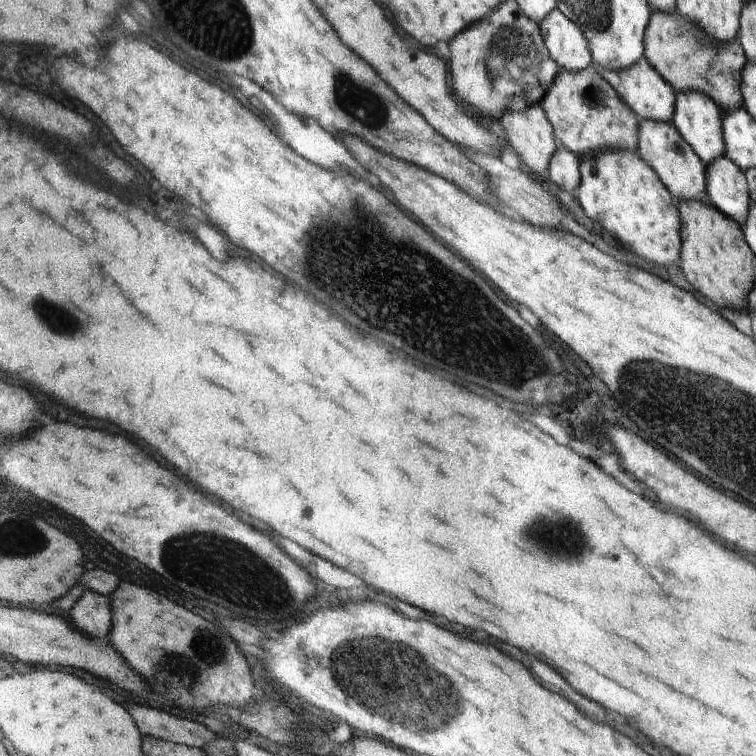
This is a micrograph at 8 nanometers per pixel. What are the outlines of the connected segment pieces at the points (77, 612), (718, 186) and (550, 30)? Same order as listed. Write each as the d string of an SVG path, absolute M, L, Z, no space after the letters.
M87 590L69 612L71 622L86 635L110 638L115 627L115 604L110 595Z
M725 154L709 166L708 201L741 226L748 222L748 187L742 169Z
M558 7L553 8L540 27L549 55L560 68L582 71L592 64L592 53L584 33Z

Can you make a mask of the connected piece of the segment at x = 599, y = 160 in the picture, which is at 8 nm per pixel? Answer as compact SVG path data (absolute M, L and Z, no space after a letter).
M618 149L616 151L602 151L596 154L592 162L581 160L580 184L578 187L578 197L586 215L592 220L599 222L610 234L614 234L619 242L630 246L638 256L660 264L660 266L670 266L678 260L680 250L684 241L680 238L680 208L674 206L672 196L668 194L668 189L661 177L646 164L645 160L636 151Z

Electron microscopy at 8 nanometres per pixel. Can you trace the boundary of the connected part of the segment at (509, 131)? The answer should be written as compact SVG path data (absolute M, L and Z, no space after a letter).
M536 104L526 111L506 112L500 118L501 125L506 133L506 140L517 152L520 160L524 160L526 166L534 172L536 179L547 179L549 164L556 154L556 140L554 140L555 130L549 120L546 120L545 109Z

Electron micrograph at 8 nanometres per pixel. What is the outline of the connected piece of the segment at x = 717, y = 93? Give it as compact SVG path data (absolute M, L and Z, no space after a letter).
M656 9L646 28L644 44L644 58L669 81L676 93L682 91L706 93L720 106L723 114L744 106L741 76L747 58L738 38L734 38L730 43L713 42L713 38L706 36L702 27L677 10Z

